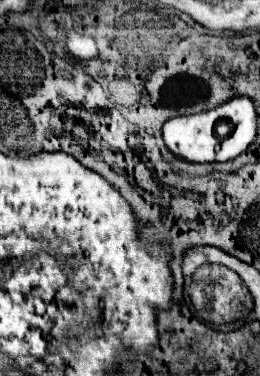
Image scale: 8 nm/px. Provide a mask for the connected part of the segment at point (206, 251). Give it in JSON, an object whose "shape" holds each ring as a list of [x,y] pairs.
{"shape":[[[200,246],[200,248],[194,248],[194,250],[186,252],[186,256],[184,256],[184,266],[182,266],[182,270],[184,270],[186,286],[190,284],[190,276],[194,274],[194,270],[196,270],[200,264],[212,264],[212,262],[208,262],[208,258],[210,258],[210,246]]]}

